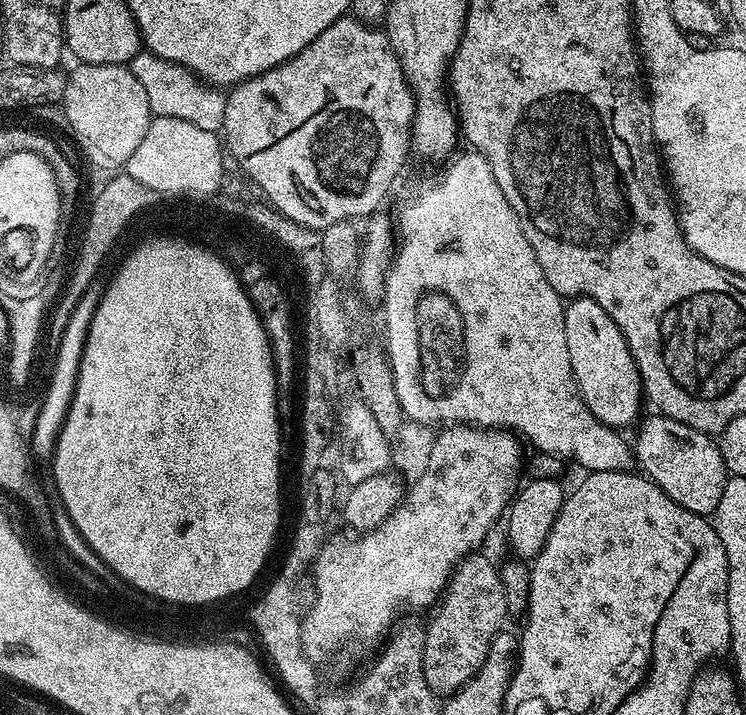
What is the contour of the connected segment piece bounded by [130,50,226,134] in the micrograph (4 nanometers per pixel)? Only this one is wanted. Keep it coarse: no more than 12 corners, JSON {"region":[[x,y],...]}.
{"region":[[130,62],[153,117],[220,134],[226,96],[182,64]]}

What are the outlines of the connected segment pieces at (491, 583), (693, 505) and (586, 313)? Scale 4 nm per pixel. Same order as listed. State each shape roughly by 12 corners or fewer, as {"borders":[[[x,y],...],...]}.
{"borders":[[[460,561],[424,629],[437,697],[486,662],[510,613],[500,568]],[[674,418],[639,425],[643,475],[711,517],[730,479],[720,445]],[[567,301],[566,350],[594,418],[637,423],[644,386],[614,318]]]}

